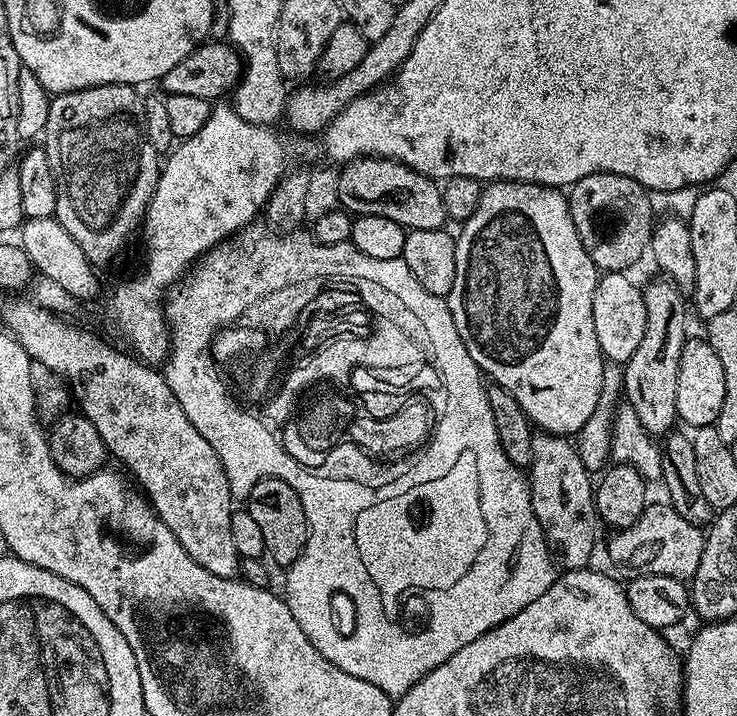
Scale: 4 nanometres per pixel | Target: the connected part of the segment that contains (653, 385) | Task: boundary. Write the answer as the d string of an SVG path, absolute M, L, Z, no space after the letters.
M659 278L653 282L649 288L643 289L644 301L646 302L646 334L642 334L642 342L638 342L638 350L634 350L634 354L630 354L627 364L623 365L622 371L624 374L624 390L623 395L626 397L626 403L634 408L638 419L642 422L642 426L653 438L663 438L668 435L669 431L675 429L678 424L678 417L676 414L676 403L678 402L678 362L682 358L682 346L686 339L686 333L684 333L684 300L686 304L686 296L681 289L677 288L671 280L667 278Z

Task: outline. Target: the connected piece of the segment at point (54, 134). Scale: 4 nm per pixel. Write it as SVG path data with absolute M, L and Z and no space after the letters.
M103 84L102 86L90 86L86 90L74 90L73 92L61 92L53 95L49 106L49 117L42 133L42 147L46 158L50 158L50 170L54 170L54 178L56 179L56 193L58 194L56 221L66 230L66 234L70 234L70 238L74 238L74 242L78 242L78 246L82 246L82 254L86 254L86 258L94 266L110 263L127 246L132 231L135 228L137 231L143 225L148 204L152 201L152 195L158 186L162 160L154 150L154 146L150 146L150 142L144 133L145 97L139 96L136 92L139 91L130 84Z

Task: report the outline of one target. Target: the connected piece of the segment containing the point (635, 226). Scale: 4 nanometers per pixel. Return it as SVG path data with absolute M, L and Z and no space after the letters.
M599 172L571 185L567 193L568 209L574 218L574 230L582 238L586 254L604 272L624 272L631 264L645 259L652 243L654 213L649 189L637 180L613 172Z

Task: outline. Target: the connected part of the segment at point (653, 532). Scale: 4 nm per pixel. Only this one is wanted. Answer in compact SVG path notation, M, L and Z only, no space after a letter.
M667 502L649 503L634 526L613 531L611 535L608 540L609 558L632 576L662 574L688 582L698 570L698 562L702 562L705 533L701 525L686 522L686 518L682 518L682 514Z

